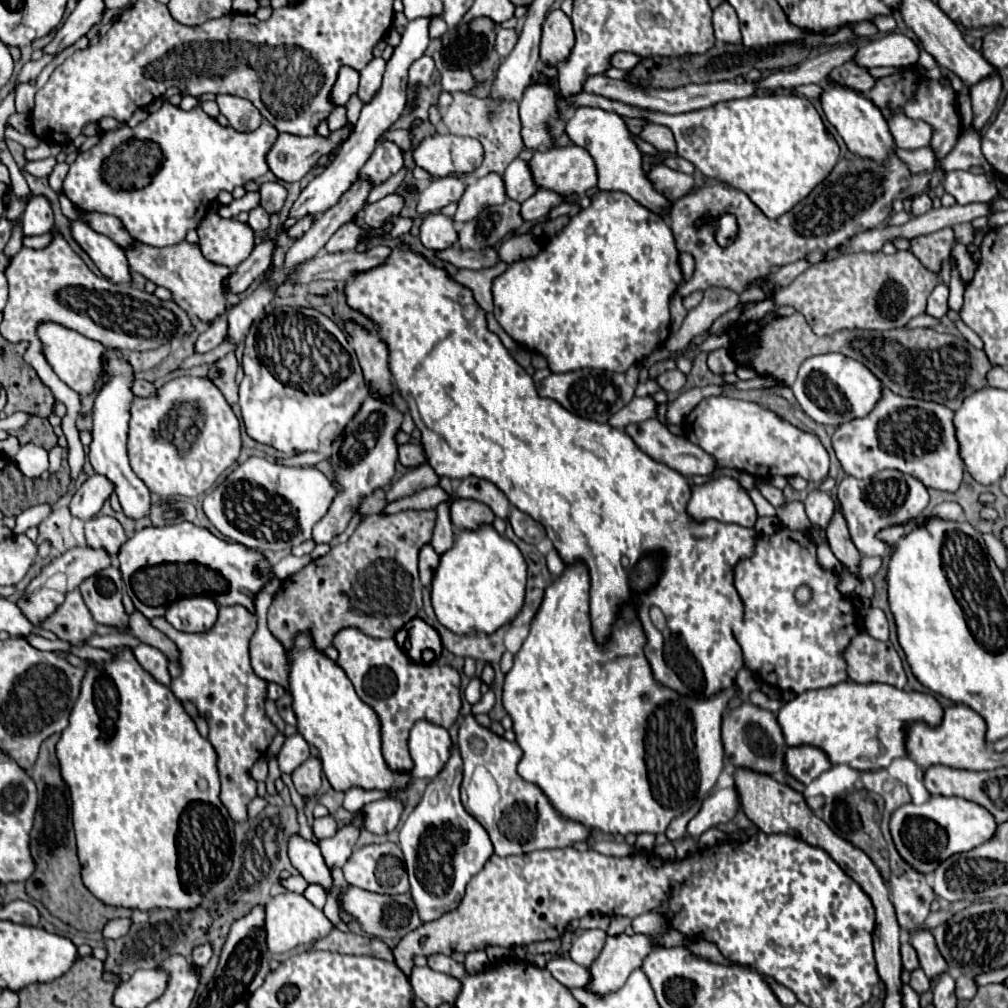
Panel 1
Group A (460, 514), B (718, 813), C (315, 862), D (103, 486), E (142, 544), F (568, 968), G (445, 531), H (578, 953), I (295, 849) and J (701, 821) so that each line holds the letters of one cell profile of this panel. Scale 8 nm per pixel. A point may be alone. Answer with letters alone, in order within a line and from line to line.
A
B J
C I
D
E
F
G
H

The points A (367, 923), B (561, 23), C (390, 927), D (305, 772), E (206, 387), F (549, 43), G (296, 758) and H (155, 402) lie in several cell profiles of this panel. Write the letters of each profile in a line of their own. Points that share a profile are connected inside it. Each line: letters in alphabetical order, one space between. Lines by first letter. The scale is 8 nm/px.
A C
B F
D
E H
G

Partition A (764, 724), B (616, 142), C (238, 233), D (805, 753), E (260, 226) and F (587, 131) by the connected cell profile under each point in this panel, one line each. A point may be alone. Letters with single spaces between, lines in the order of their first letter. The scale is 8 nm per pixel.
A
B F
C
D
E

